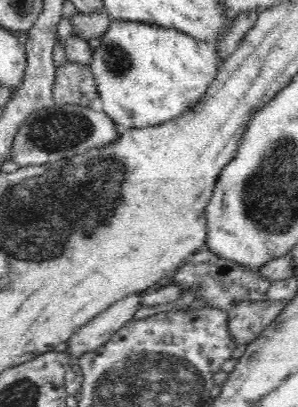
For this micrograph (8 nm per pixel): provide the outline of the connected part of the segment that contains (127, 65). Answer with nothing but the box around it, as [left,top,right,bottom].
[90,19,220,129]

